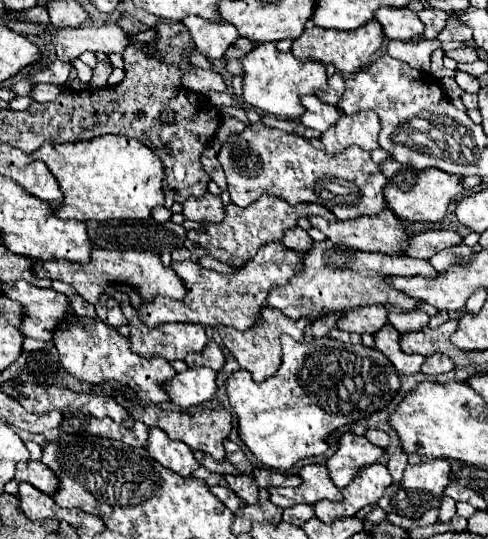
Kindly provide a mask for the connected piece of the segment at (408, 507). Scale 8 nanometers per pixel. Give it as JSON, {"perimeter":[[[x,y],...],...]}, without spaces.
{"perimeter":[[[427,460],[427,462],[419,462],[419,464],[409,464],[405,468],[403,480],[393,482],[387,488],[387,492],[383,494],[383,500],[377,502],[377,506],[381,506],[385,512],[395,512],[401,516],[417,518],[431,508],[439,508],[443,490],[449,484],[449,474],[451,474],[451,466],[447,460]]]}

